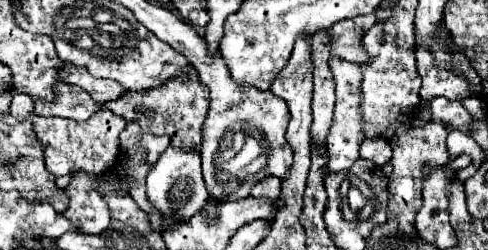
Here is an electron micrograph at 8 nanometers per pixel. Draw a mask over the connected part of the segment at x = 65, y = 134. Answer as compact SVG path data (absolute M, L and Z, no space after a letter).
M109 108L97 110L89 120L77 122L77 120L67 120L67 118L43 118L43 116L31 116L33 128L37 138L45 146L45 164L47 170L55 176L65 176L65 174L75 174L79 170L83 172L93 172L101 174L105 172L119 148L119 134L127 128L125 118L113 114Z

